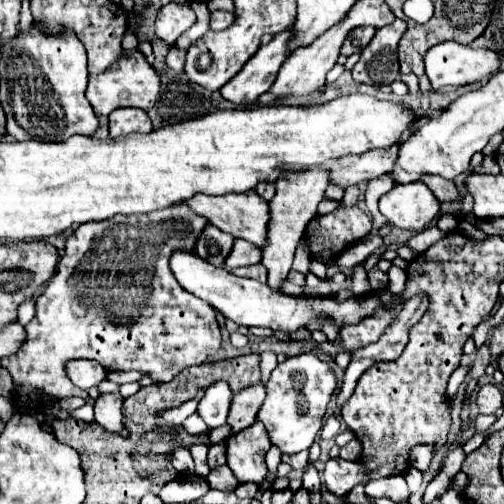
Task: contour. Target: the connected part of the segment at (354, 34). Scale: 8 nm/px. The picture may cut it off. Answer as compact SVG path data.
M355 28L355 30L351 30L351 34L345 38L345 44L343 44L341 52L343 52L345 56L349 56L349 54L361 50L361 48L369 42L369 36L371 36L371 34L365 32L365 28Z

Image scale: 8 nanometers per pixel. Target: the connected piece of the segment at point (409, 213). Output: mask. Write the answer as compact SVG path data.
M409 182L407 186L393 186L383 194L379 212L391 226L419 232L439 214L439 200L423 182Z

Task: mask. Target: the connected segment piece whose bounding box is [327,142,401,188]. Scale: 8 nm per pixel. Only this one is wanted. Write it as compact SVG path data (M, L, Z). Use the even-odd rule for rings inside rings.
M399 142L387 150L369 150L367 154L355 154L347 158L335 158L327 162L331 172L331 182L347 188L363 180L373 180L383 174L389 174L395 168L399 156Z

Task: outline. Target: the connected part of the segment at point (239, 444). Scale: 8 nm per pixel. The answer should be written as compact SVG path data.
M255 422L227 440L227 466L239 482L261 484L269 472L265 464L269 448L271 442L267 438L267 430L263 430L261 422Z

